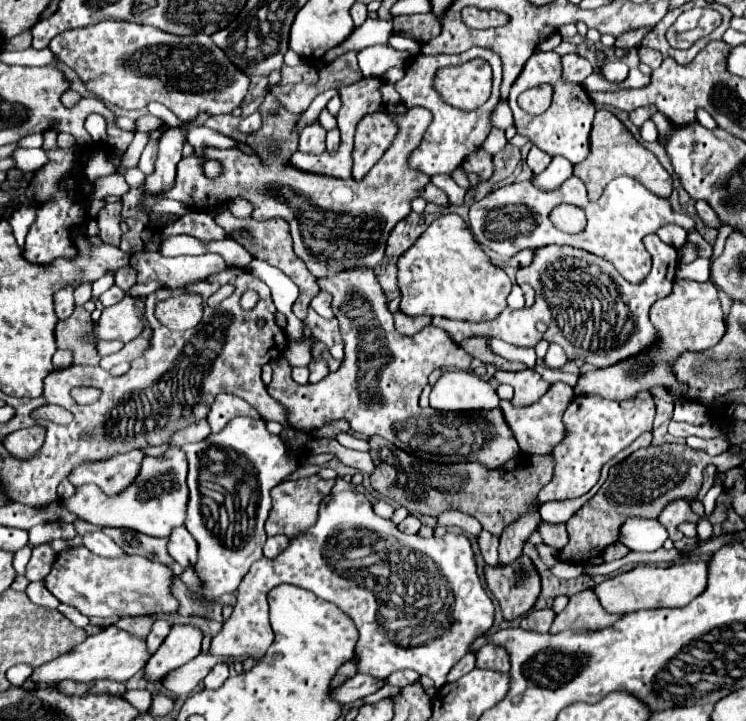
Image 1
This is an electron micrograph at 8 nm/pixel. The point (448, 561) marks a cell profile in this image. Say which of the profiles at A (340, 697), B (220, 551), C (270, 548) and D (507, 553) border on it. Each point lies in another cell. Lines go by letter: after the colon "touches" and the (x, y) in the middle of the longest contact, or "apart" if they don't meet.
A: touches (371, 676)
B: touches (247, 572)
C: touches (279, 553)
D: apart

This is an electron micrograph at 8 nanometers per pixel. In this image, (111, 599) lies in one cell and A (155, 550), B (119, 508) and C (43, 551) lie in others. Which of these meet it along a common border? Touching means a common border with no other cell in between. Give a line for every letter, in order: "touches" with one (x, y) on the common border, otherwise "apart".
A: touches (147, 558)
B: apart
C: touches (51, 567)

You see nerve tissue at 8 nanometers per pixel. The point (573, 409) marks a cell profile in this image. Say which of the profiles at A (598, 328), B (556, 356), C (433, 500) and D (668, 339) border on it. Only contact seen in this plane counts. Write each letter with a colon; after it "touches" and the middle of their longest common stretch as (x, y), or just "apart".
A: apart
B: apart
C: touches (550, 480)
D: touches (613, 399)

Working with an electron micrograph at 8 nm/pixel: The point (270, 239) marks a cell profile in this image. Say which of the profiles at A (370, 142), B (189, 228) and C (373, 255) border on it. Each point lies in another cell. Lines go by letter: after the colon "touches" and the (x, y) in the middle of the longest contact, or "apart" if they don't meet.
A: apart
B: touches (220, 226)
C: touches (292, 241)

